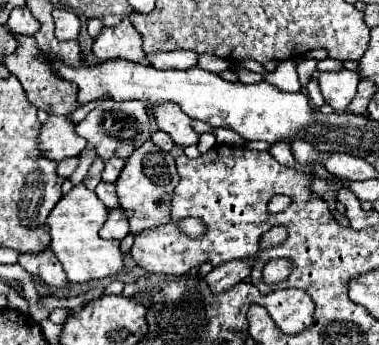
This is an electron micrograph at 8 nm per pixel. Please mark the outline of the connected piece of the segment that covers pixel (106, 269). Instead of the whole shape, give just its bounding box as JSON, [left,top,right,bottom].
[47,184,125,282]

